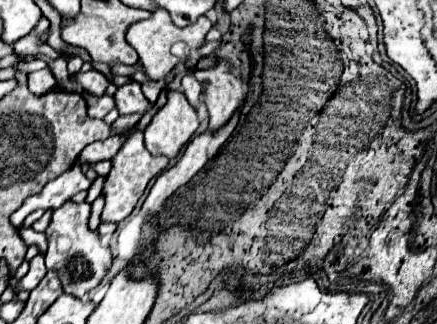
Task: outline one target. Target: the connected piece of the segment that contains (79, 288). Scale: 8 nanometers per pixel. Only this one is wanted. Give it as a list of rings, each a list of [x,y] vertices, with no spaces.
[[[66,202],[64,206],[56,208],[52,214],[52,222],[46,228],[48,238],[48,252],[46,252],[46,268],[54,270],[64,286],[66,294],[74,294],[82,298],[88,290],[96,288],[102,278],[108,274],[112,266],[112,252],[108,246],[100,242],[100,234],[88,228],[90,204],[82,202]]]

